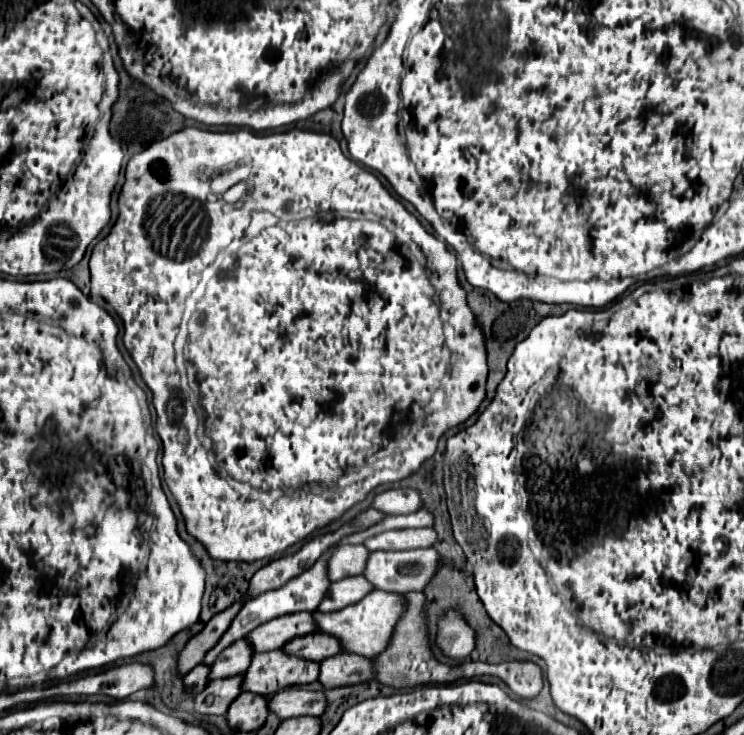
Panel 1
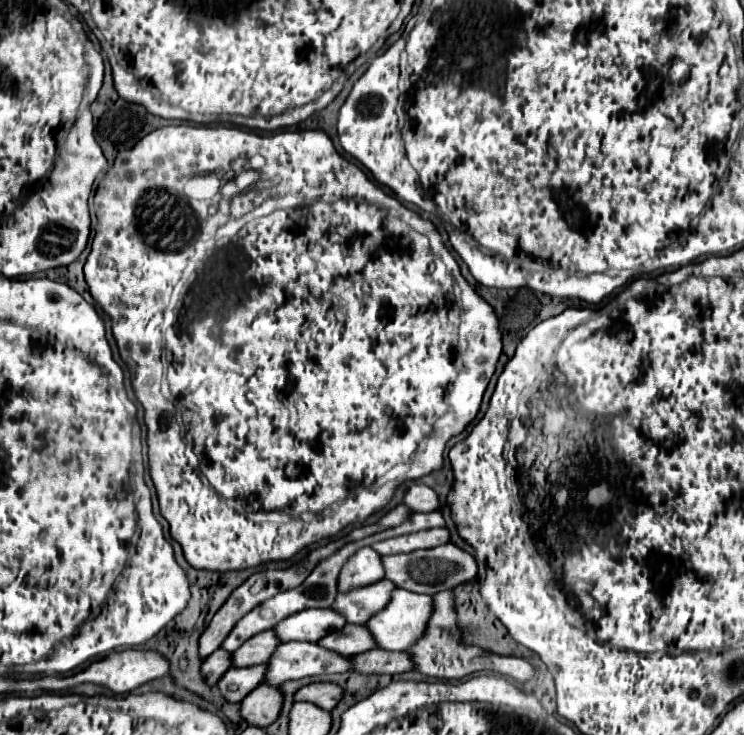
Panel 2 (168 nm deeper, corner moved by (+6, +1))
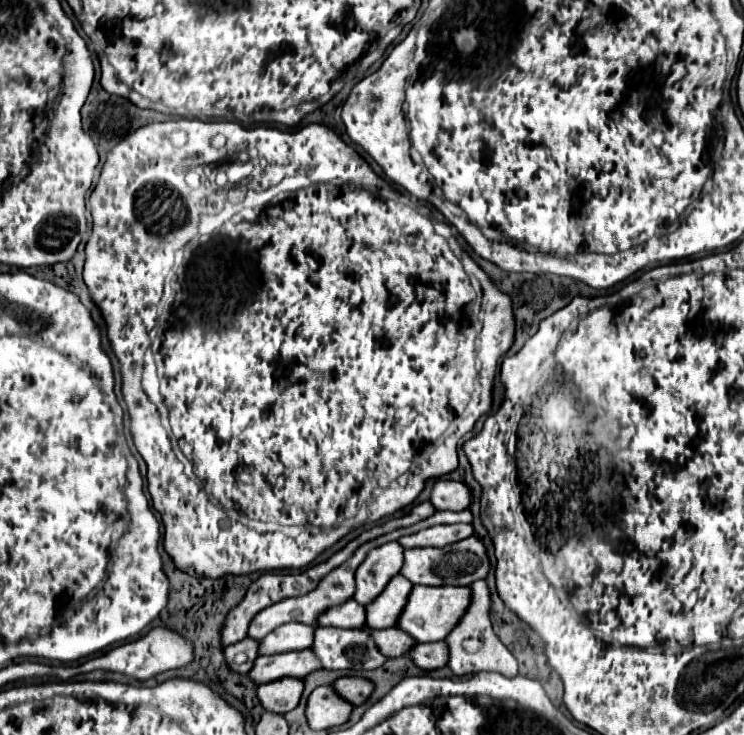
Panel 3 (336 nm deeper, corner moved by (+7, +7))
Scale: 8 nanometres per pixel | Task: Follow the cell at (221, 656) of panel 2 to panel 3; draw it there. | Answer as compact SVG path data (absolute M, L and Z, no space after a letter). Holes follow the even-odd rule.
M247 637L237 645L225 647L225 659L229 661L229 669L235 673L249 673L255 659L259 657L259 641Z

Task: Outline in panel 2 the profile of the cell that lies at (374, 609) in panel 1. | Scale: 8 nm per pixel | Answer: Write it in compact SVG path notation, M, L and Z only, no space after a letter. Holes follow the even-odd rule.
M394 589L388 605L374 613L364 627L372 633L376 645L386 651L404 651L422 631L426 629L426 619L430 619L430 595L410 593L406 589Z

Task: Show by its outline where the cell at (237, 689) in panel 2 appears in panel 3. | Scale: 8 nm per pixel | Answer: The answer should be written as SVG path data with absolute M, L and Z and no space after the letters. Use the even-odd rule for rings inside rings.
M305 649L259 657L249 671L249 677L253 677L255 683L263 685L281 677L307 677L317 669L321 669L321 663L317 661L313 649Z

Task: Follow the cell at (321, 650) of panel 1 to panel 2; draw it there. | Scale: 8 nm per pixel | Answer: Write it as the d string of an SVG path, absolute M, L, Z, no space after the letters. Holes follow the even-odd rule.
M346 623L340 631L328 633L318 641L318 645L342 657L352 657L356 653L374 649L374 641L370 639L370 633L362 625L352 625L352 623Z

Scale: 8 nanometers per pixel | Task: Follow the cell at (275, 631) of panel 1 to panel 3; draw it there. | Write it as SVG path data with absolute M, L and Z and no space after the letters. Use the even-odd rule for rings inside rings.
M347 601L345 605L339 605L337 609L327 609L319 617L321 627L345 627L345 629L355 629L363 627L367 619L365 607L359 605L357 601Z

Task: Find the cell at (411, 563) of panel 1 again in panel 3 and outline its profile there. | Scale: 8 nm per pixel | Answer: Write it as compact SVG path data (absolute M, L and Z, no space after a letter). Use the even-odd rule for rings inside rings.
M467 537L461 543L447 547L421 547L405 551L405 565L401 573L415 585L471 585L477 579L485 579L491 571L487 549L479 537Z

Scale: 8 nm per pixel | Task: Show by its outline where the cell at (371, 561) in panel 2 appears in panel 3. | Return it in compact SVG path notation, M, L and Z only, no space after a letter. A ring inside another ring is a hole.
M385 543L367 555L357 569L357 593L353 597L357 603L367 605L381 595L387 583L401 571L403 551L399 543Z

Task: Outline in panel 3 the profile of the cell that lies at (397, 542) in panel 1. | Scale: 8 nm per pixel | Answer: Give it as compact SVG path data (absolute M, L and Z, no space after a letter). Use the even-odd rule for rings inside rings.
M437 525L429 527L425 531L419 531L415 535L401 537L399 543L409 549L409 547L445 547L457 541L463 541L473 535L473 525Z

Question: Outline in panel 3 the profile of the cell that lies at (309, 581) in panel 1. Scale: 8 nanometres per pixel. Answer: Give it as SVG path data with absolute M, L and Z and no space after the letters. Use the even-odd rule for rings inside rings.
M465 509L465 511L437 511L433 517L421 521L421 523L415 523L415 525L405 527L405 529L397 529L397 531L393 531L393 533L387 533L387 535L383 535L383 537L377 537L377 539L373 539L373 541L369 541L369 543L365 543L365 545L361 545L361 547L357 549L357 553L355 553L349 561L345 561L341 567L333 569L333 573L329 573L327 577L323 577L321 583L317 585L317 589L313 589L313 593L307 593L305 597L293 597L293 599L287 599L287 601L279 601L279 605L271 605L269 609L263 609L261 613L257 613L257 617L255 617L255 619L251 621L251 625L249 625L249 637L253 637L253 639L263 639L263 637L269 635L271 631L275 631L279 625L285 625L285 623L291 623L291 621L299 621L299 623L307 623L307 625L313 625L313 627L315 627L315 625L317 625L317 617L319 617L323 611L327 611L327 609L331 609L331 607L337 607L337 605L341 605L341 603L345 603L345 601L349 601L349 599L353 597L353 593L355 593L355 571L357 571L357 567L363 563L363 559L367 557L367 553L369 553L371 549L375 549L375 547L379 547L379 545L383 545L383 543L389 543L389 541L397 541L397 539L403 537L403 535L411 535L411 533L417 533L417 531L427 529L427 527L433 527L433 525L471 523L471 521L473 521L473 513L471 513L469 509Z

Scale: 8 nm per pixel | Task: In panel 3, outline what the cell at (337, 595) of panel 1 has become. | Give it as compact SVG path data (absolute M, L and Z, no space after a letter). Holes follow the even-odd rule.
M403 575L393 577L389 585L385 587L385 593L377 597L377 601L367 605L367 625L373 629L389 629L397 627L397 619L401 617L401 611L407 605L407 597L413 589L413 583L405 579Z

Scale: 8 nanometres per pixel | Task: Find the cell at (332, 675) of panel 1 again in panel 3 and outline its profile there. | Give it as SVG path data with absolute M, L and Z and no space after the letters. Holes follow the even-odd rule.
M437 641L437 643L419 643L417 647L411 649L409 657L413 659L413 663L425 671L431 669L441 669L445 667L447 659L449 659L449 649L445 641Z

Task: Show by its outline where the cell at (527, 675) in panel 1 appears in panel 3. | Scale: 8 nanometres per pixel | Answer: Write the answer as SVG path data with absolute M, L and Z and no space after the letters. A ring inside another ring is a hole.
M475 581L473 585L469 585L473 589L473 605L469 605L469 613L465 613L461 625L457 625L457 629L453 629L453 633L449 633L449 637L445 639L449 645L449 663L447 667L455 673L455 675L475 675L481 671L493 671L493 673L501 673L505 677L515 677L517 675L517 659L511 655L511 651L499 641L499 637L493 631L491 625L491 593L487 587L487 581Z

